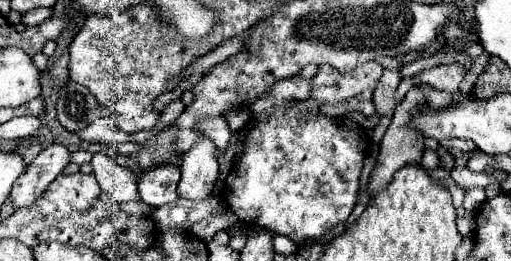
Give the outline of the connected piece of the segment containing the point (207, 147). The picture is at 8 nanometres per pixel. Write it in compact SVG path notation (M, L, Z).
M203 135L203 139L183 155L181 181L177 187L179 197L189 201L203 201L211 195L219 175L215 159L215 145Z

